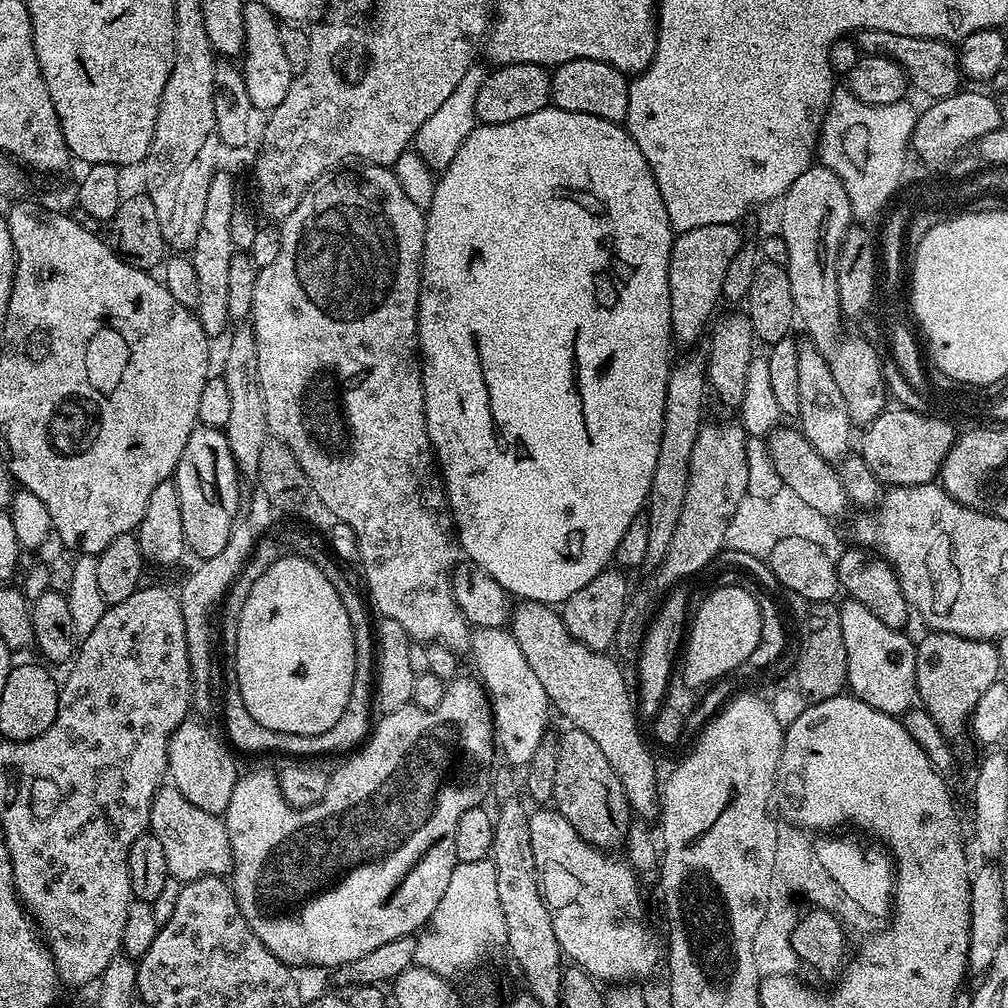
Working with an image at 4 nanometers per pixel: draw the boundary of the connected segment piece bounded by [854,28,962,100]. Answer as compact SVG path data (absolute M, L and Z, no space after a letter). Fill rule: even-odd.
M862 28L855 33L856 47L865 56L885 56L898 62L908 75L909 85L920 92L925 92L932 100L941 100L943 96L952 96L961 91L962 73L960 53L947 40L931 40L906 34L890 34L886 30Z

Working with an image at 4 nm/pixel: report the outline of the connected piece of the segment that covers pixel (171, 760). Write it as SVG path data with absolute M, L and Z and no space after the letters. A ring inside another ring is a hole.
M195 718L185 720L178 726L178 730L172 733L168 743L168 776L171 787L177 788L190 802L194 802L198 810L223 814L230 806L230 794L234 794L238 771L236 772L236 764L232 761L233 753L229 745L220 736L219 738L206 725L199 724Z

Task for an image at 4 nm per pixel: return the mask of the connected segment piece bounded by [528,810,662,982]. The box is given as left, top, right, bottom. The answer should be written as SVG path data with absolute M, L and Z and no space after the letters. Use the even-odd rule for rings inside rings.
M549 810L549 812L533 811L528 817L530 822L530 834L532 835L532 845L534 846L534 866L536 867L536 875L540 882L540 893L544 896L544 905L548 907L548 913L552 919L554 926L554 938L558 938L558 946L561 953L565 957L568 956L573 965L578 968L583 968L585 972L589 972L597 981L605 982L604 980L612 980L608 982L636 982L641 978L639 976L648 976L656 967L661 967L662 964L662 944L655 940L648 933L648 928L644 925L644 904L640 901L640 888L638 877L627 859L620 858L615 860L615 855L605 854L601 849L595 848L594 845L588 844L578 834L578 830L574 830L574 826L570 826L570 822L566 822L566 818L561 812Z

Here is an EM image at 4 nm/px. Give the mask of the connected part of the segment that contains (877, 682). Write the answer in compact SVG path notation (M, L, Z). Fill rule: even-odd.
M848 598L845 604L839 605L842 622L842 642L846 642L846 666L848 667L847 687L851 695L857 696L866 706L874 706L874 710L882 710L886 714L900 718L913 707L917 699L916 691L916 650L917 645L907 635L907 631L891 628L883 624L862 602Z

